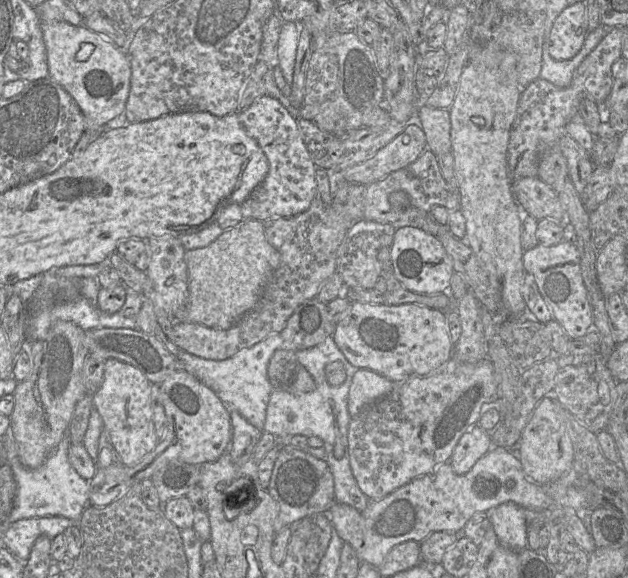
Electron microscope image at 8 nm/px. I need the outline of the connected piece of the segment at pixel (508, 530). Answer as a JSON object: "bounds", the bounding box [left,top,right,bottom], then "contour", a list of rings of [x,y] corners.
{"bounds":[489,502,527,552],"contour":[[[513,502],[489,511],[491,527],[502,545],[520,552],[527,547],[527,510]]]}

